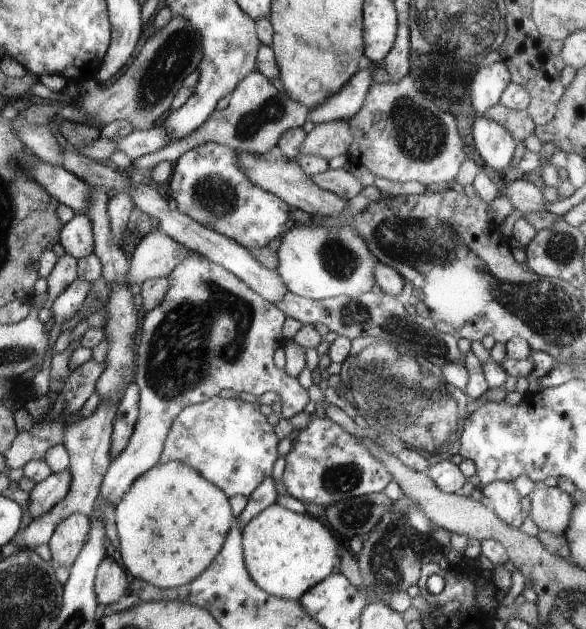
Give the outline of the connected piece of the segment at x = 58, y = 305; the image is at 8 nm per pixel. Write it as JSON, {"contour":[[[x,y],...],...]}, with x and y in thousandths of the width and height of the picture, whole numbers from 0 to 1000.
{"contour":[[[133,442],[123,448],[96,475],[89,477],[87,496],[92,498],[92,518],[85,525],[84,544],[92,548],[96,537],[104,528],[104,517],[126,504],[130,496],[142,486],[152,463],[155,461],[157,450],[150,450],[142,444]]]}

